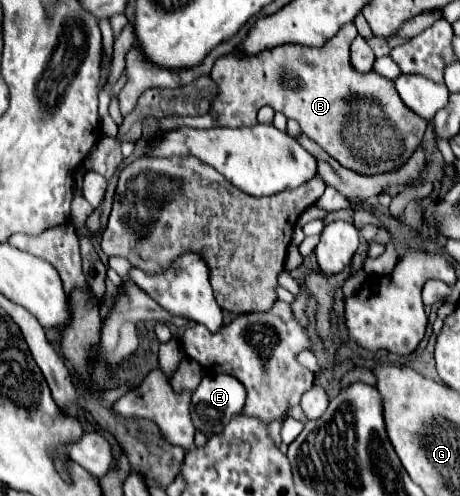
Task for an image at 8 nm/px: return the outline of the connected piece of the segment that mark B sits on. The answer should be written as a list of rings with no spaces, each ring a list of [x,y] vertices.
[[[348,23],[322,47],[286,43],[264,49],[256,55],[228,53],[226,57],[220,57],[210,73],[210,77],[220,87],[220,95],[212,105],[212,113],[220,117],[220,127],[254,127],[258,125],[258,109],[270,105],[274,111],[282,111],[288,119],[296,119],[302,131],[346,169],[352,169],[360,175],[376,175],[402,165],[422,143],[428,123],[404,107],[390,79],[384,79],[374,71],[356,73],[352,69],[348,51],[356,35],[358,31],[354,23]]]

